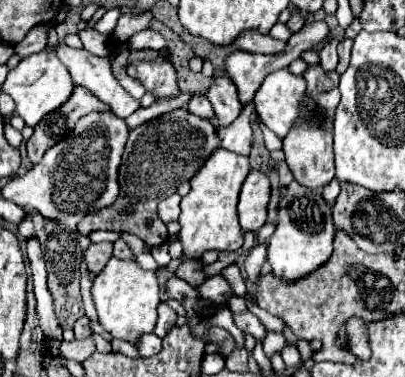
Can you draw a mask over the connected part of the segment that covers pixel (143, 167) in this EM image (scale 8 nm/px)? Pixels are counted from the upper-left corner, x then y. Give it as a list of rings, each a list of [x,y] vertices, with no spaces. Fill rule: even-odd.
[[[185,107],[165,113],[133,131],[129,131],[129,139],[125,145],[123,161],[119,167],[119,185],[121,193],[117,201],[101,211],[87,215],[79,225],[79,233],[87,235],[95,229],[107,231],[129,231],[139,235],[149,247],[161,245],[167,241],[167,227],[157,215],[157,205],[161,197],[169,197],[183,183],[197,173],[203,161],[219,147],[219,139],[215,135],[213,125],[207,119],[201,119],[189,113]]]

